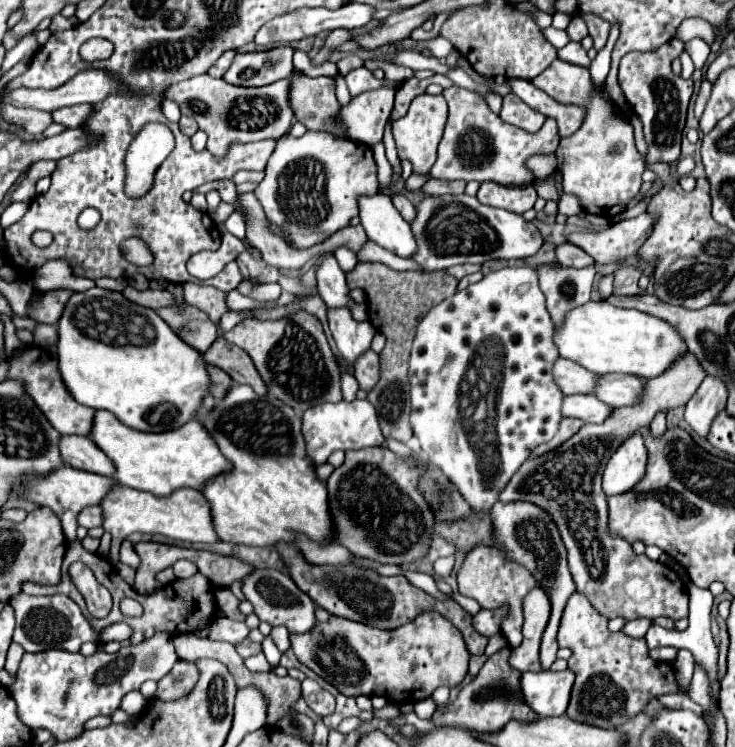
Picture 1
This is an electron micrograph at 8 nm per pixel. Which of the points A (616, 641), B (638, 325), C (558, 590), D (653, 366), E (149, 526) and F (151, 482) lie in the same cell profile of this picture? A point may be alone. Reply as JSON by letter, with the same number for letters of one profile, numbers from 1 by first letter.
{"A":1,"B":2,"C":3,"D":2,"E":4,"F":5}

